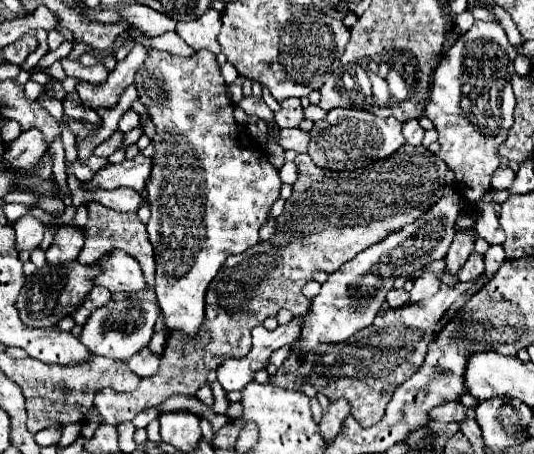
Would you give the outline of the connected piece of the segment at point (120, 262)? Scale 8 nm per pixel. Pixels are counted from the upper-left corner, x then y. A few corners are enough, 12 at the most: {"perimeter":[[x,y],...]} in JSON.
{"perimeter":[[119,249],[101,259],[95,285],[147,289],[139,261]]}

